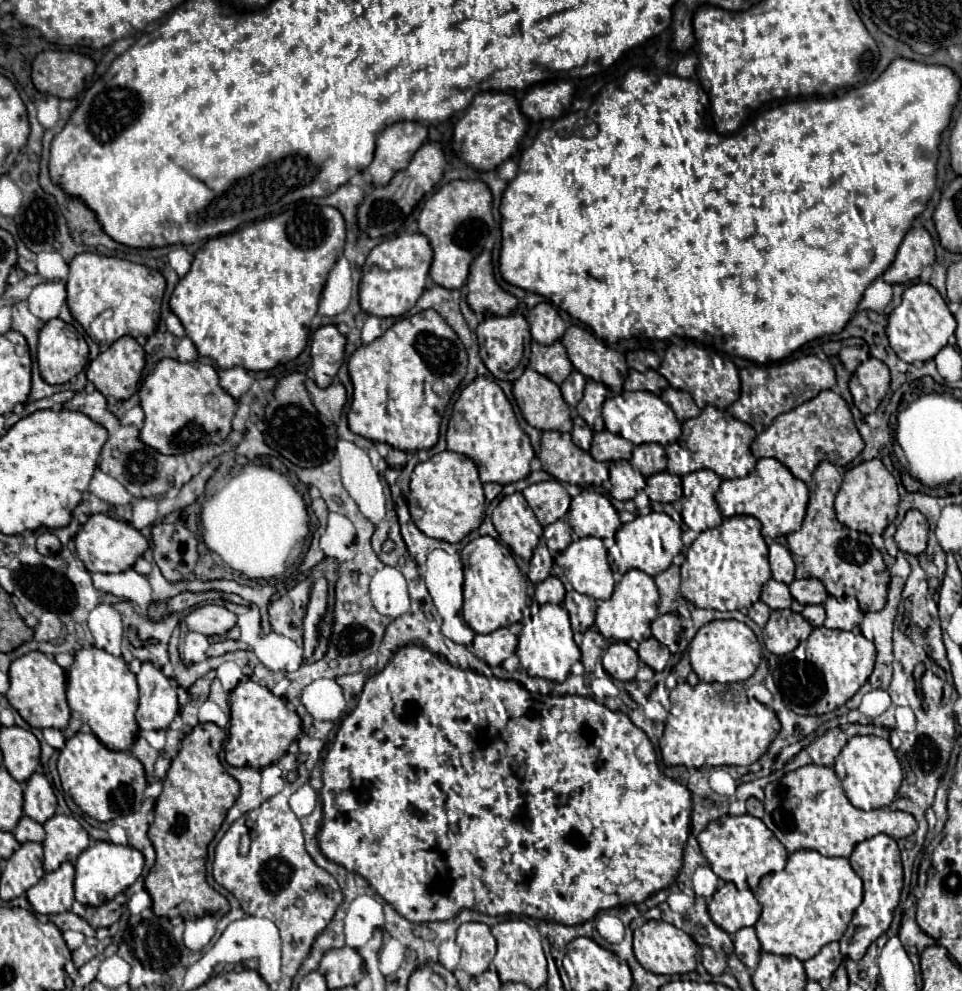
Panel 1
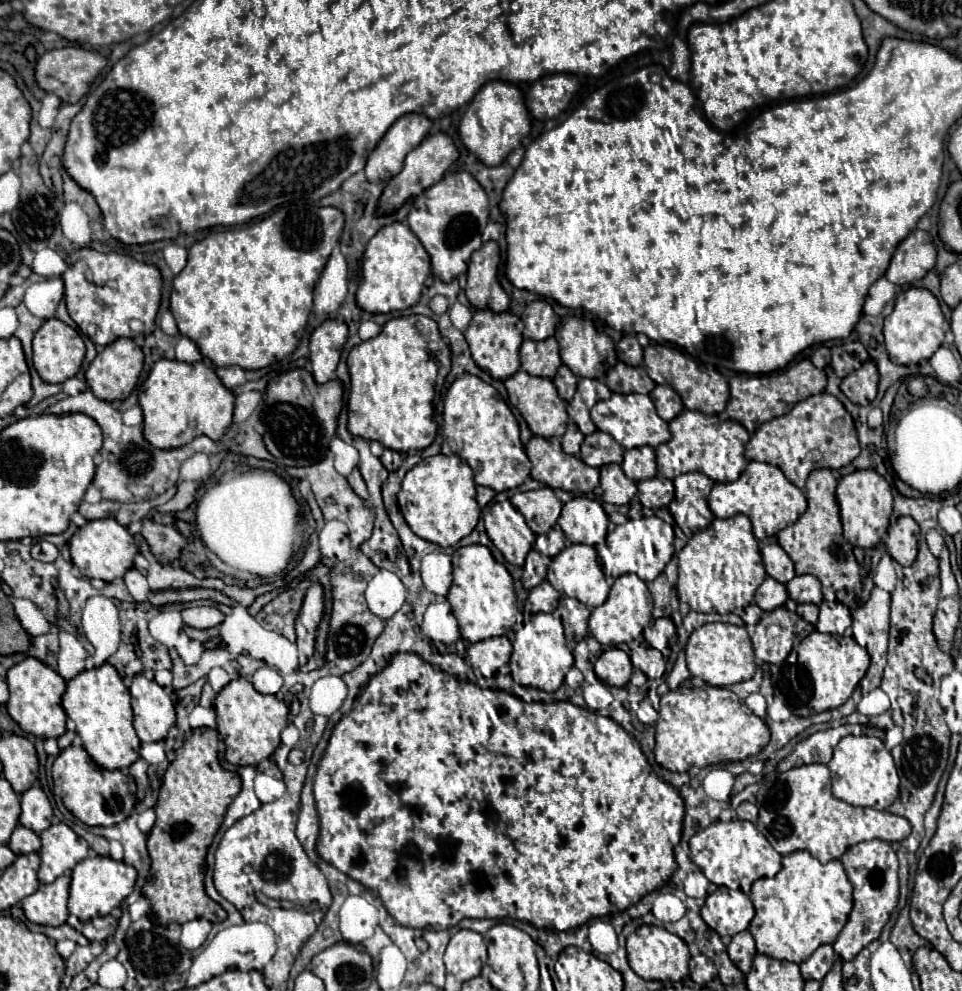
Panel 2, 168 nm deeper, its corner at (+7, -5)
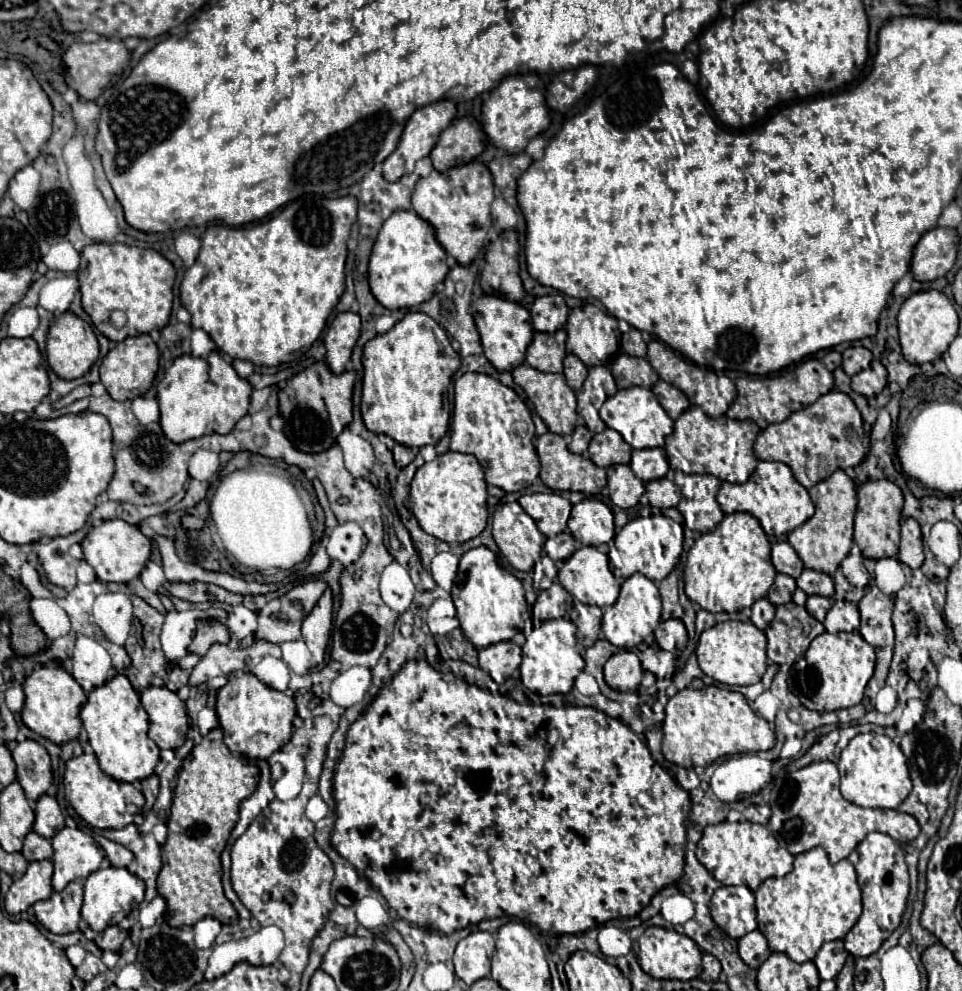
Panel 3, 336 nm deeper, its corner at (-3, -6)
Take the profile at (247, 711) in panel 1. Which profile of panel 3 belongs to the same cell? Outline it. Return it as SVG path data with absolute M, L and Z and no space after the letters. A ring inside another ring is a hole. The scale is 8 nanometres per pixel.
M238 672L228 676L226 686L218 690L216 714L220 720L220 728L224 730L224 744L232 754L250 760L268 760L276 750L280 750L290 740L296 704L288 692L278 692L262 684L250 672Z

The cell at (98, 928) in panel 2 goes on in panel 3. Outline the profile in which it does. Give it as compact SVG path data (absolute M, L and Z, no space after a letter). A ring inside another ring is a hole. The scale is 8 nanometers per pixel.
M110 926L110 928L106 928L104 932L96 934L96 940L94 940L94 942L96 942L96 946L98 946L100 950L120 952L120 948L122 948L126 936L128 936L126 930L118 928L118 926Z

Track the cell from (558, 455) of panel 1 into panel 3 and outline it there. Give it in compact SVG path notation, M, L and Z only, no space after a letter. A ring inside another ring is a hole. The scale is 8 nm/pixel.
M546 432L546 434L538 436L536 452L538 452L540 464L542 464L540 480L552 490L574 490L574 492L582 492L586 496L594 496L606 486L606 470L600 466L594 466L594 462L590 462L590 458L570 452L566 448L566 440L560 434Z

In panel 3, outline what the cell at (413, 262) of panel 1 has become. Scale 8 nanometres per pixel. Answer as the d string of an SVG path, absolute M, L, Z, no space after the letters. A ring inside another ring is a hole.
M396 210L380 228L368 266L368 282L376 300L390 310L418 306L430 300L436 286L448 274L446 250L436 238L434 228L414 210Z

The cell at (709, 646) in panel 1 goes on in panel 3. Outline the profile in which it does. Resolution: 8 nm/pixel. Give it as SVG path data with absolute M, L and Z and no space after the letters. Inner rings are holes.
M728 620L720 622L708 630L702 632L696 648L698 664L702 672L716 682L728 684L728 686L748 686L762 680L766 672L766 636L762 630L758 630L752 622L738 622Z

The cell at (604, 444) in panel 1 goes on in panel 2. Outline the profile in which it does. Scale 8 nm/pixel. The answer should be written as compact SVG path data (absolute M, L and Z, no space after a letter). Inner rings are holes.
M596 431L584 439L580 459L590 467L602 467L608 463L622 463L622 455L622 445L618 445L608 433Z

